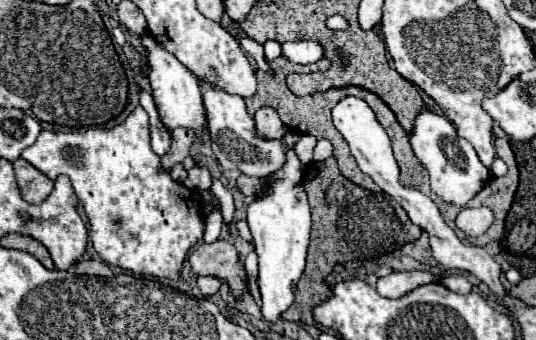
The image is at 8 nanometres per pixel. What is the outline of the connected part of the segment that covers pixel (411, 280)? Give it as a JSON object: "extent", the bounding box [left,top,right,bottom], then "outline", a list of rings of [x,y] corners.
{"extent":[376,271,438,299],"outline":[[[400,271],[400,273],[390,273],[386,277],[380,277],[376,283],[376,289],[382,297],[390,297],[390,299],[398,299],[402,295],[406,295],[408,291],[424,285],[424,283],[432,283],[438,277],[430,271]]]}

